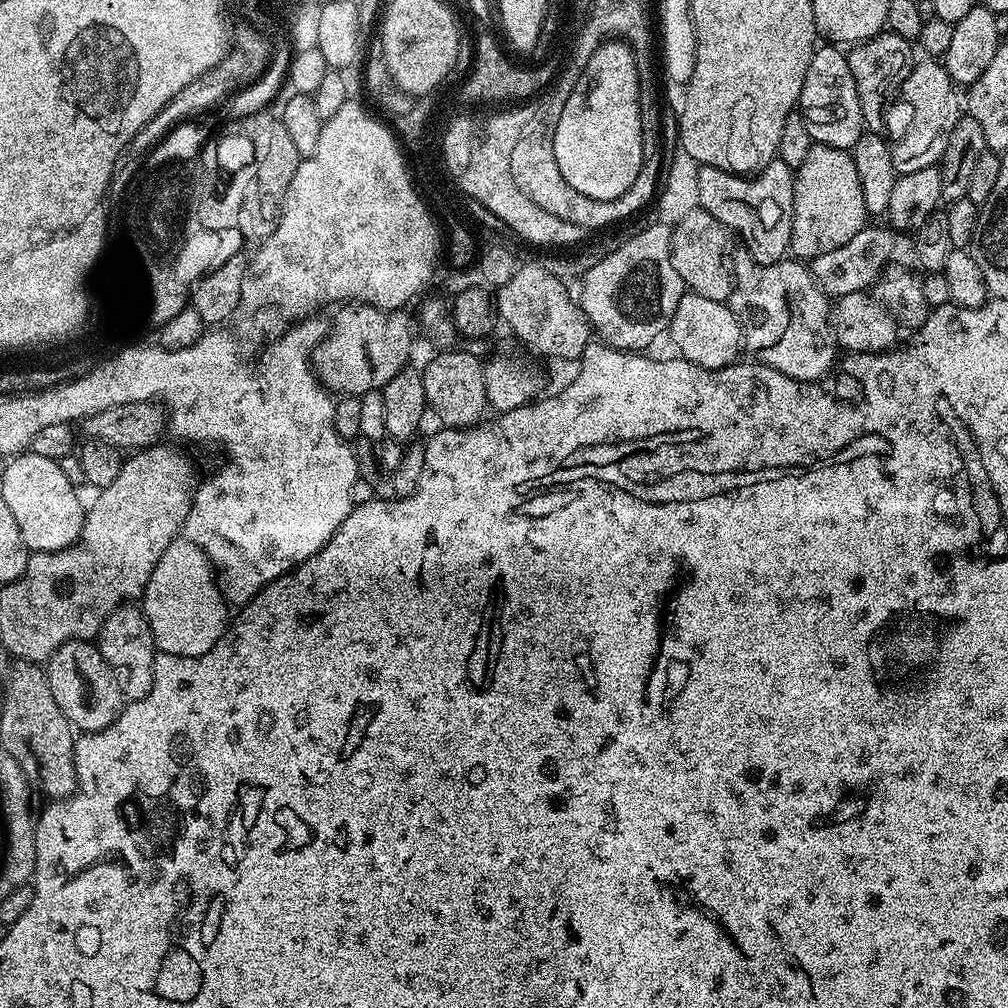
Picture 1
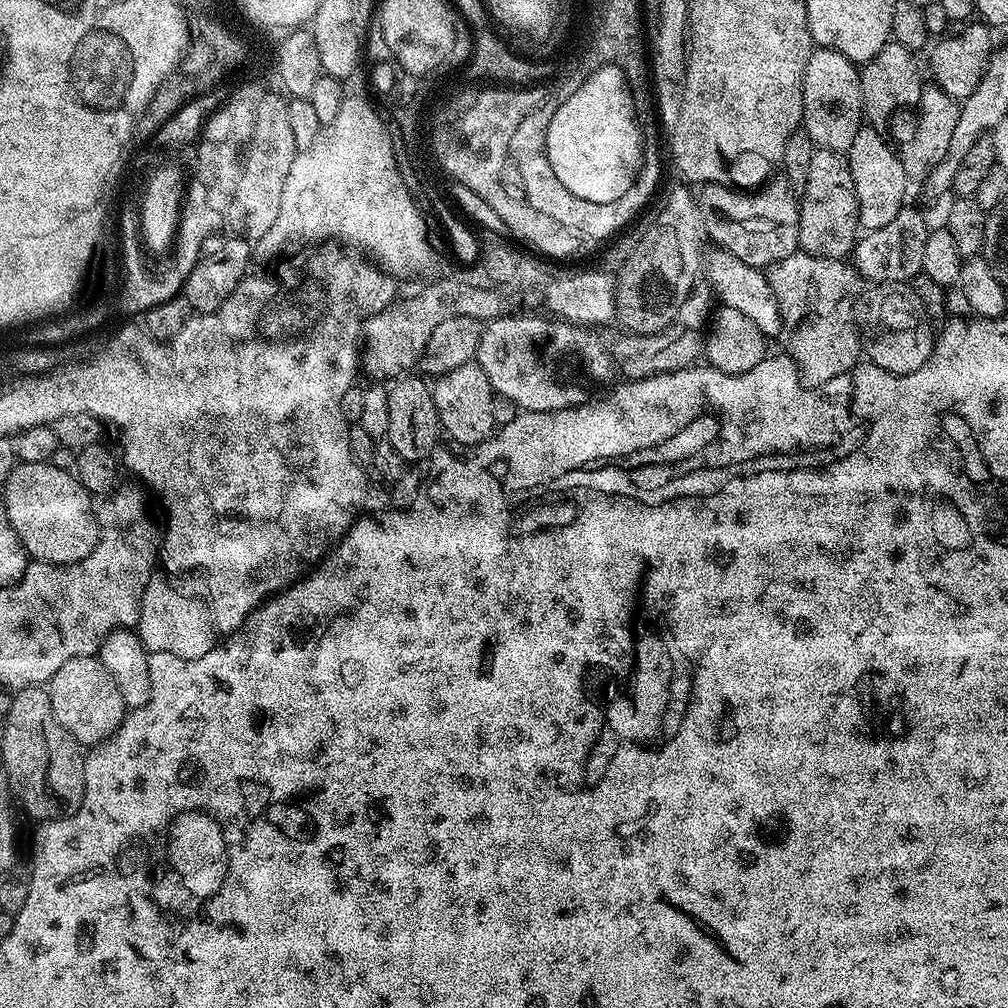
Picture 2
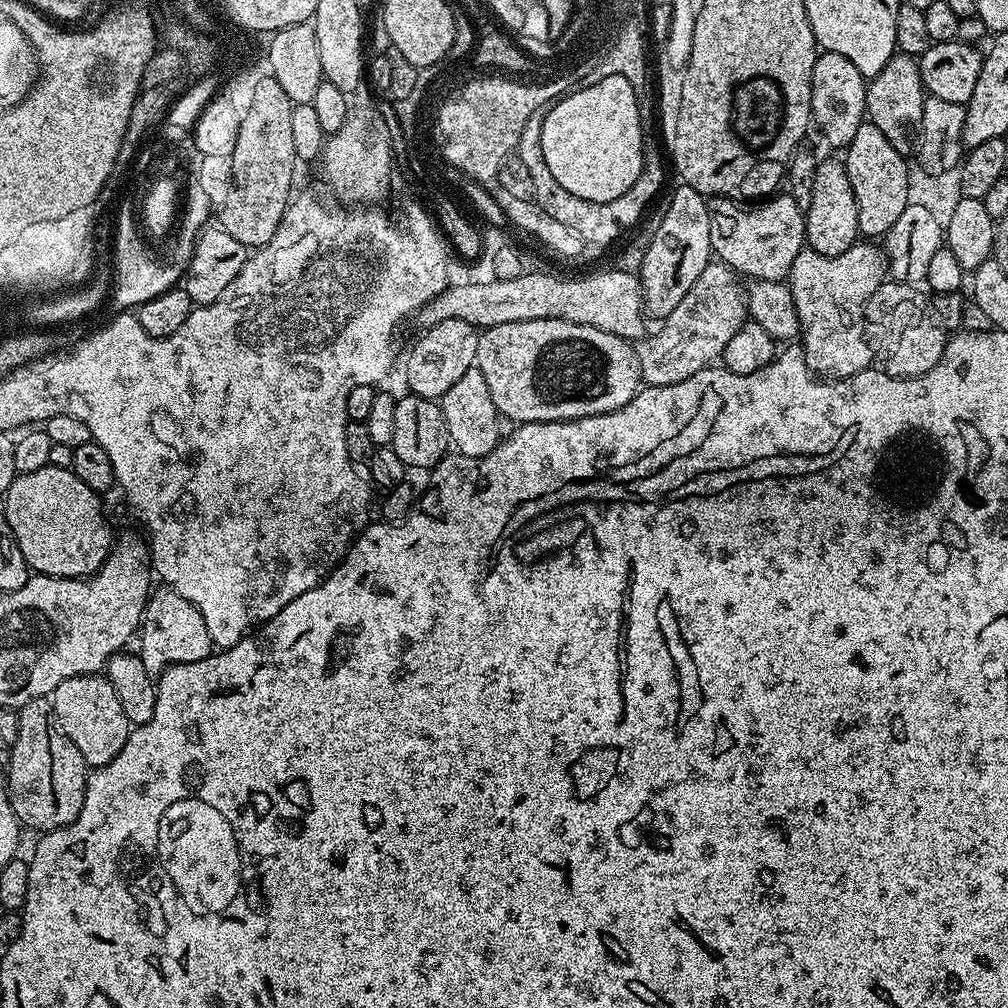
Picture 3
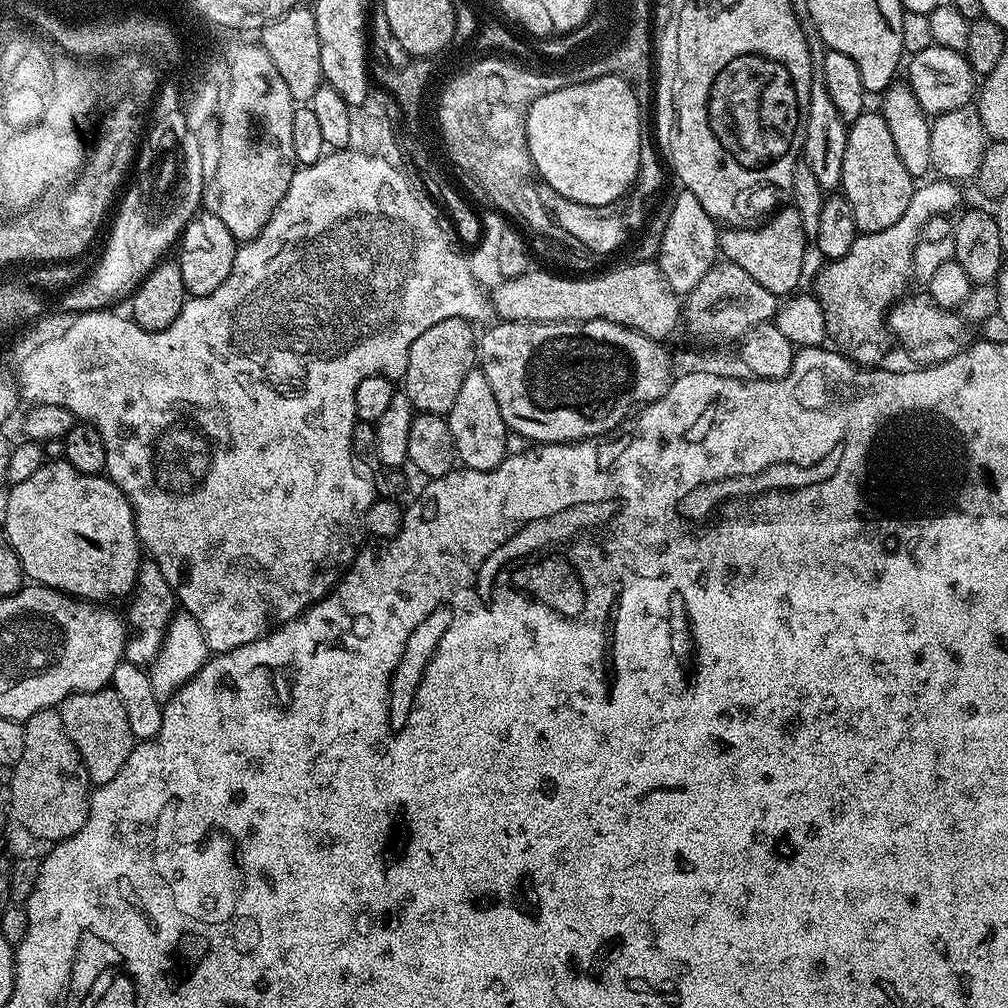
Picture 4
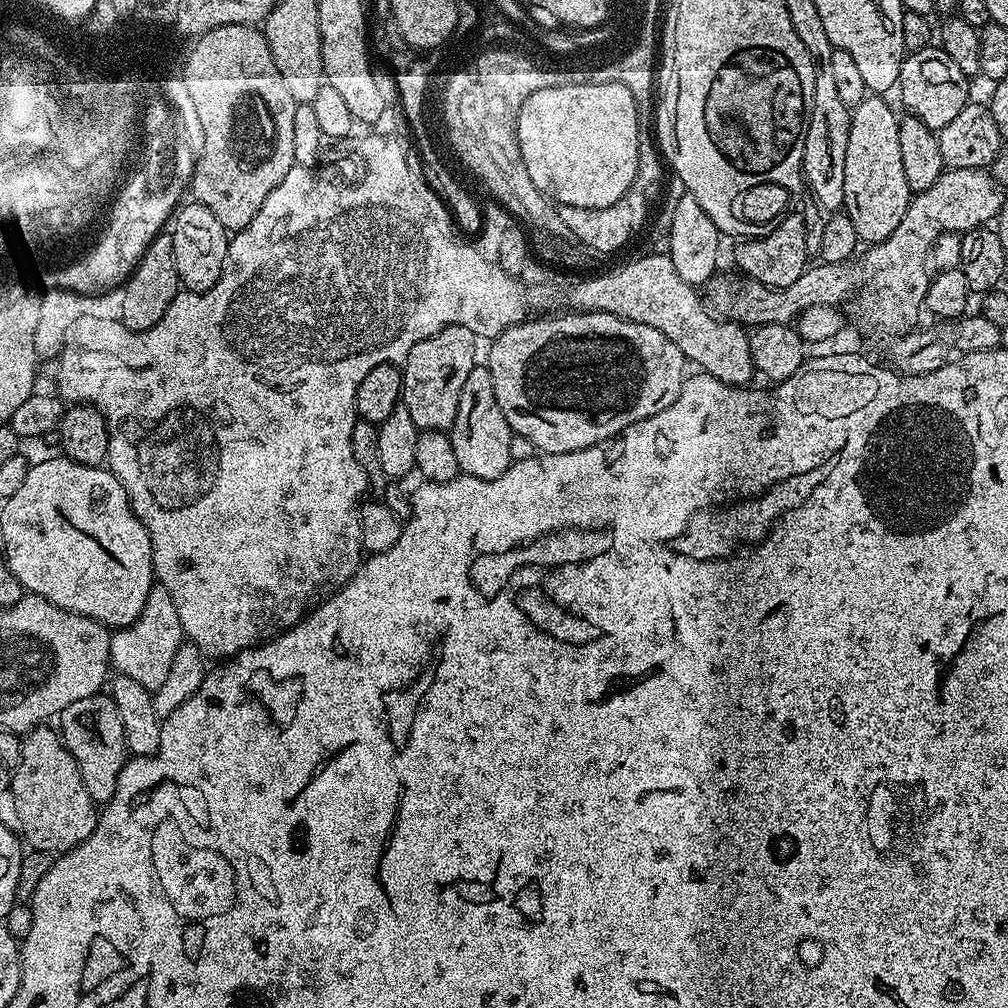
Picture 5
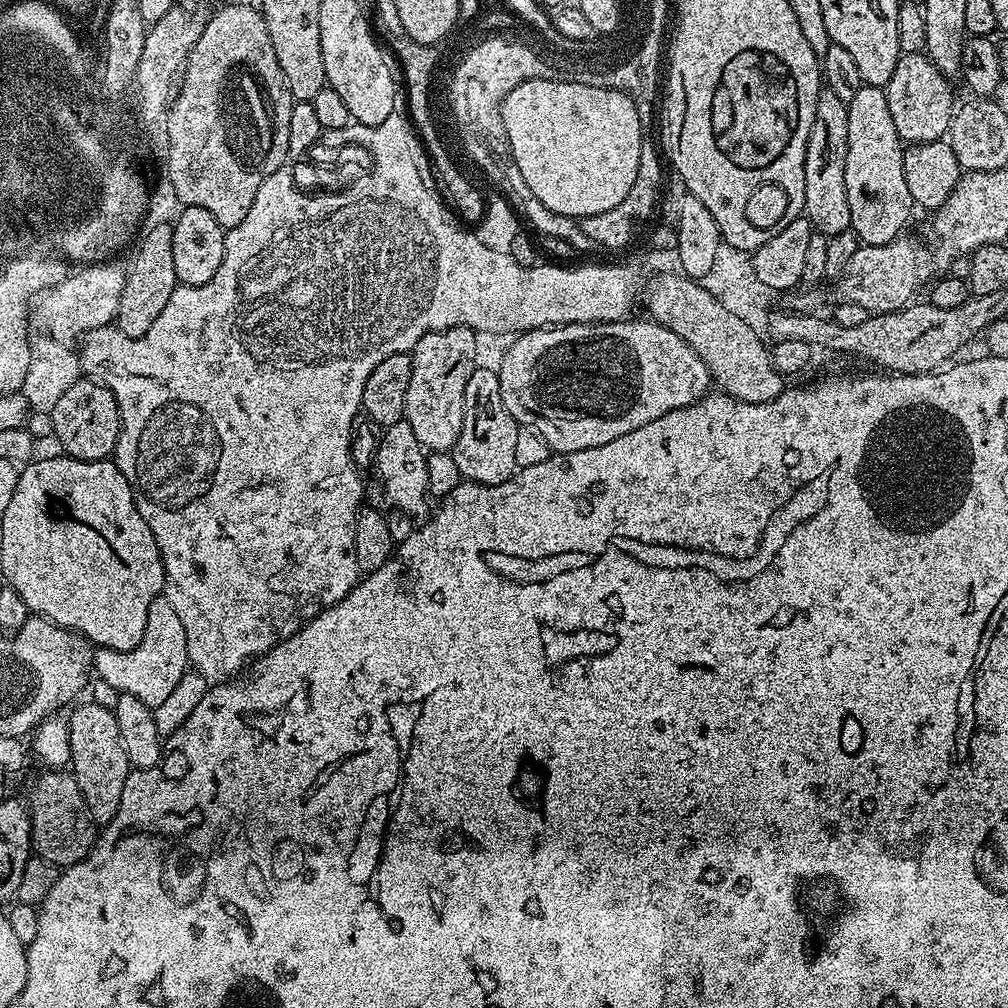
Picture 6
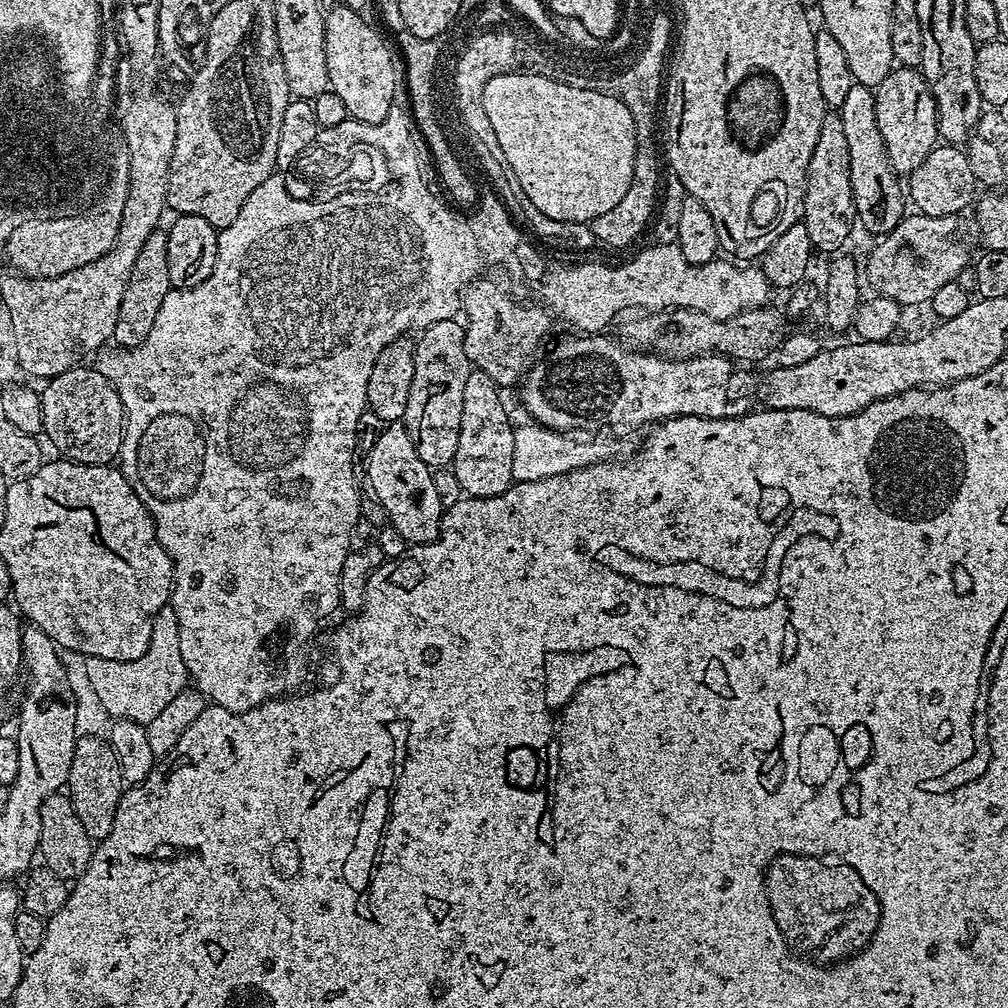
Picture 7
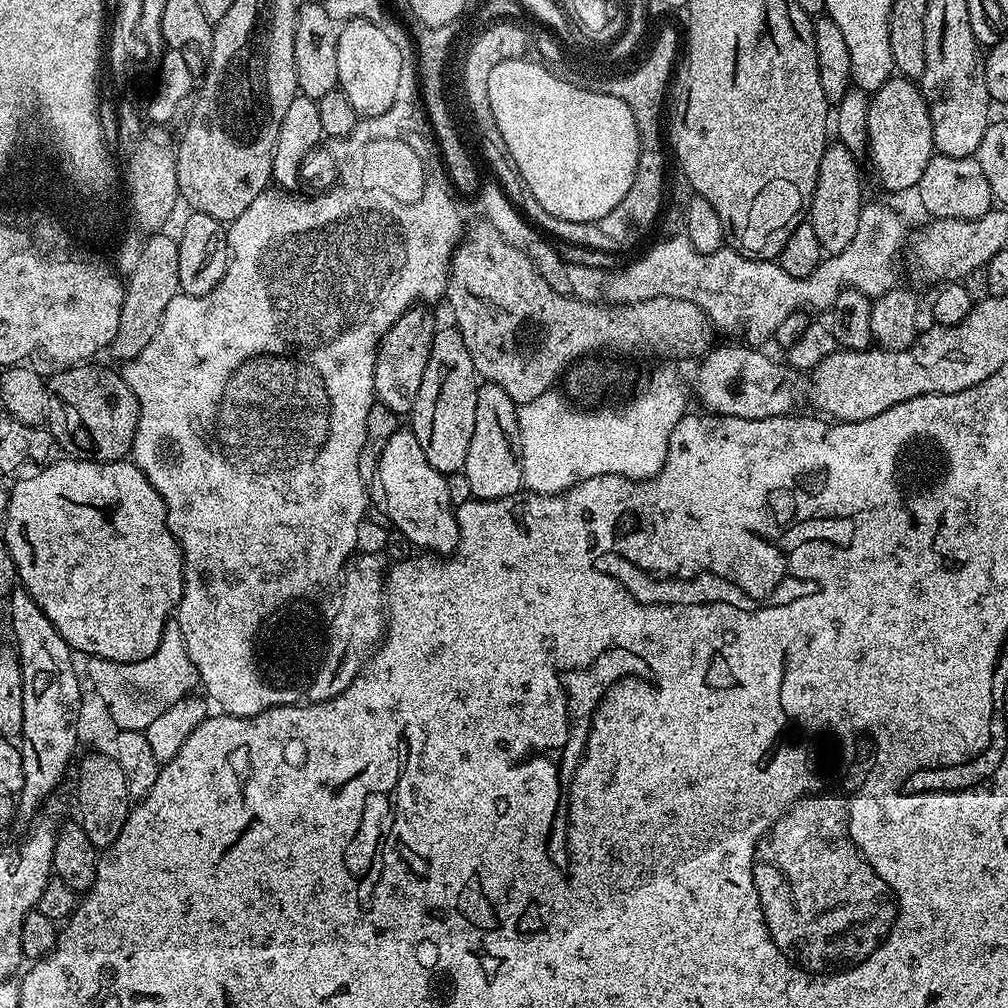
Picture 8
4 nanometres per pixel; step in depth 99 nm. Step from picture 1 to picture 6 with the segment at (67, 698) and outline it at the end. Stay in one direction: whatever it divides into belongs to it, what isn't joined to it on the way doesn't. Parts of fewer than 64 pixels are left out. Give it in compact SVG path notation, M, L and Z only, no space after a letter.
M79 704L66 716L72 755L70 774L78 782L78 790L82 790L84 805L92 823L103 826L112 821L114 814L118 814L118 802L122 802L122 786L126 786L130 765L126 750L122 750L115 711L100 704Z

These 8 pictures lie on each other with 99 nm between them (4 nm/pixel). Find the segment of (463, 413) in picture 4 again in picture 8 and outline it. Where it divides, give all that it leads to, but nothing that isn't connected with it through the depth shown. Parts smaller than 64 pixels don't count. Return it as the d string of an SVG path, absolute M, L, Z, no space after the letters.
M487 382L479 385L476 393L474 438L462 471L470 478L470 490L477 500L501 500L521 491L524 479L520 465L520 431L518 430L517 405L502 390L502 386Z

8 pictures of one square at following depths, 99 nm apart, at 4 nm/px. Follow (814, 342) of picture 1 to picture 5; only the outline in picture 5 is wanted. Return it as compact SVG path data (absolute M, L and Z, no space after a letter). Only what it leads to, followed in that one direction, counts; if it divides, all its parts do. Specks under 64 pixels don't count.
M948 168L930 190L915 193L902 222L898 222L898 230L867 249L865 280L854 296L857 322L866 331L881 332L886 338L897 337L911 329L922 313L926 298L934 242L944 232L963 234L971 228L991 225L1005 202L1005 193L992 179L991 171L983 168Z

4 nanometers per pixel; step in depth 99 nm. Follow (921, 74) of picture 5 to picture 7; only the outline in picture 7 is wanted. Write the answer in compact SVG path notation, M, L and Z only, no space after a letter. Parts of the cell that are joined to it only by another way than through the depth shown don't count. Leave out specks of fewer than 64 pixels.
M893 67L891 74L874 89L876 98L876 117L878 130L882 130L882 142L888 151L892 168L898 174L910 174L931 154L937 147L940 127L936 121L936 103L930 86L925 82L923 75L914 68Z

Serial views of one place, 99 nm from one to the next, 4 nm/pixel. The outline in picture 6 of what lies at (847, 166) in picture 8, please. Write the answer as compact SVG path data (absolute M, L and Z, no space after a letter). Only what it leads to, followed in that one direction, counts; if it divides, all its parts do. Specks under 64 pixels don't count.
M821 87L814 110L814 126L810 126L810 138L806 142L806 190L803 215L815 231L830 237L842 234L852 227L850 202L846 202L846 150L850 142L850 118L848 105L834 90Z

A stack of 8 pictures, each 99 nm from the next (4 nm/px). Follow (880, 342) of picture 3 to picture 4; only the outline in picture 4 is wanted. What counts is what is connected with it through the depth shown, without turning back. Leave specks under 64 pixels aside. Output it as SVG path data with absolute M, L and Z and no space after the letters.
M927 294L905 295L887 309L886 323L889 333L904 347L904 352L916 366L941 364L954 358L966 345L962 343L962 325L965 324L955 311L939 308Z

